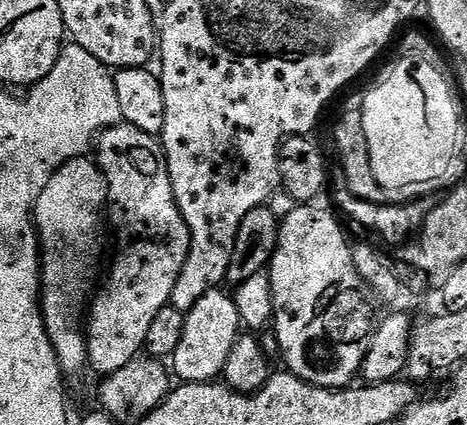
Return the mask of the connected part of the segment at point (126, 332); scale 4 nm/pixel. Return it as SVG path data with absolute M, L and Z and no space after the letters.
M122 121L100 132L95 139L95 151L96 147L95 162L103 173L107 188L107 219L113 222L113 231L117 234L117 256L109 271L109 284L96 292L87 311L87 363L98 371L98 376L104 377L113 375L123 369L123 365L138 358L152 321L160 310L170 306L175 285L189 262L189 230L177 207L169 170L159 154L159 143L154 136Z

